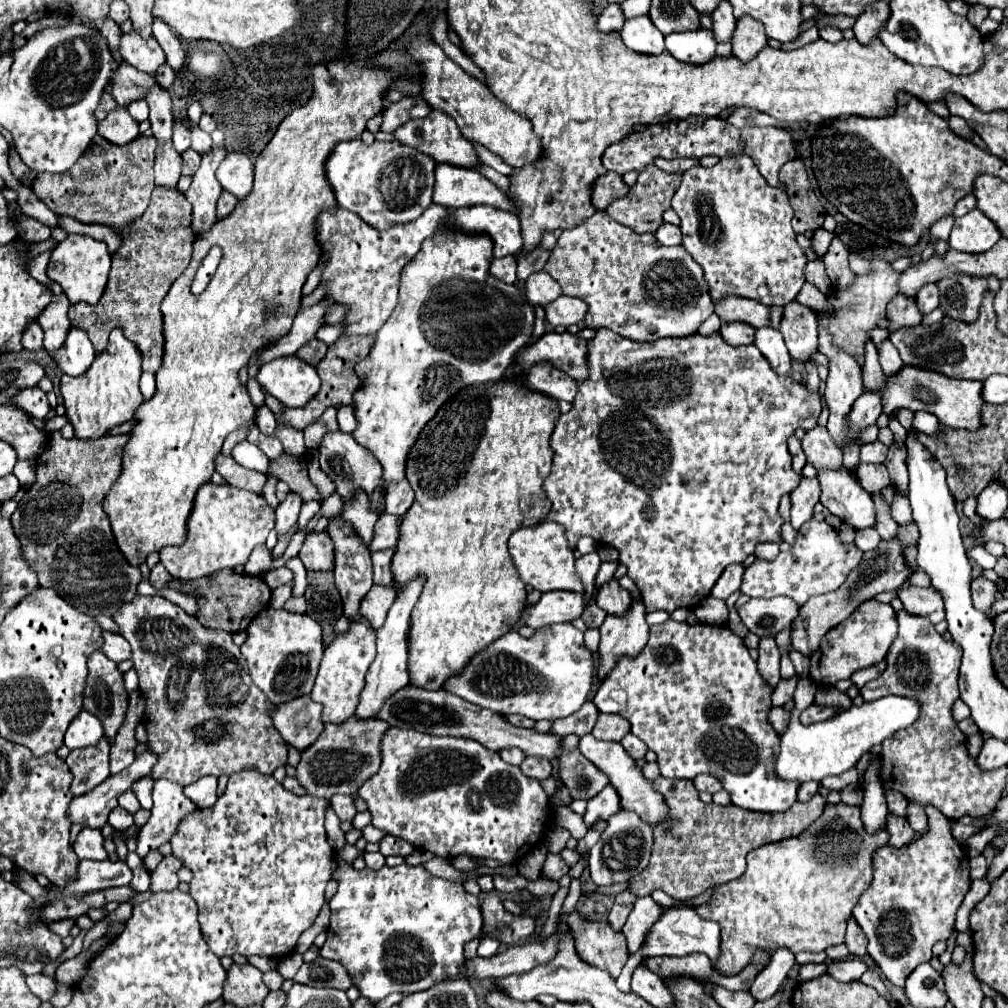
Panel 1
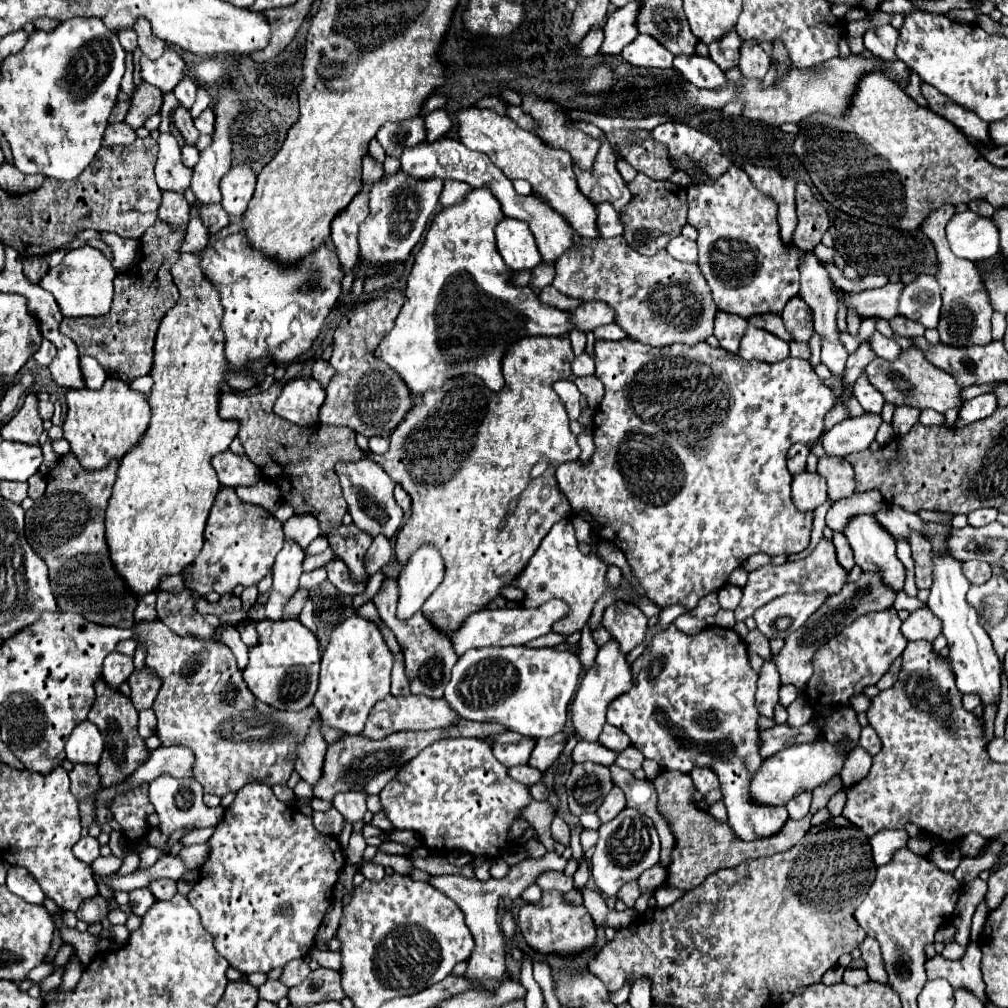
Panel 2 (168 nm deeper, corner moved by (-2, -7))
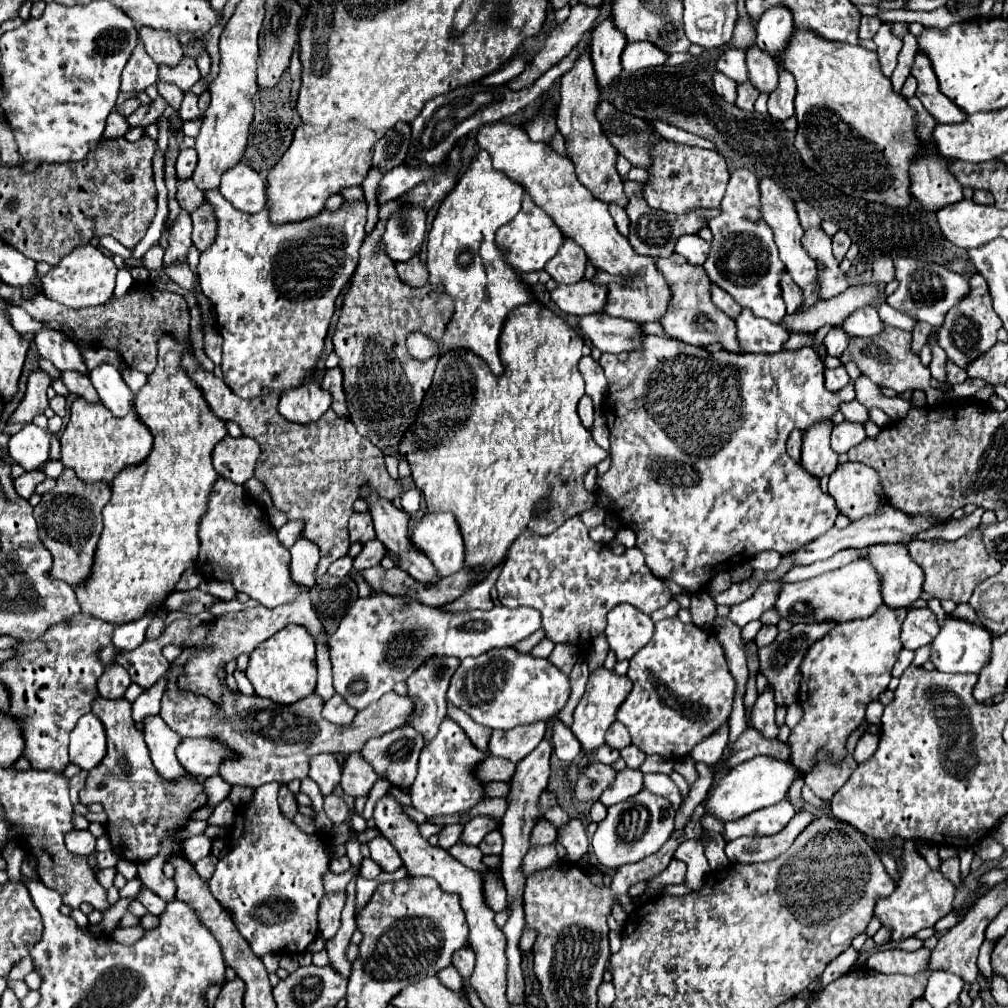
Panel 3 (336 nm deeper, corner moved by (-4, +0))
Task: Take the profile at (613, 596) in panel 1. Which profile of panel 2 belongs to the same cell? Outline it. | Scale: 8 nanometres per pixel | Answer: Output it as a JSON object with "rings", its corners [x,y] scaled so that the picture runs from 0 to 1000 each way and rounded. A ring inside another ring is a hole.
{"rings":[[[610,597],[598,609],[598,623],[606,629],[608,635],[614,637],[614,645],[624,649],[638,637],[642,627],[642,613],[632,601]]]}

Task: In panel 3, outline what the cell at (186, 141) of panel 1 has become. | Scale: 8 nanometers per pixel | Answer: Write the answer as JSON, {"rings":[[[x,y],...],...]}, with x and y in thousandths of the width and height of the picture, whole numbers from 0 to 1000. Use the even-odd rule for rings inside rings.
{"rings":[[[188,146],[180,148],[178,158],[176,158],[176,164],[174,164],[176,174],[178,174],[180,178],[189,176],[189,172],[191,172],[191,168],[193,168],[193,162],[195,162],[195,150],[193,150],[193,148],[188,148]]]}

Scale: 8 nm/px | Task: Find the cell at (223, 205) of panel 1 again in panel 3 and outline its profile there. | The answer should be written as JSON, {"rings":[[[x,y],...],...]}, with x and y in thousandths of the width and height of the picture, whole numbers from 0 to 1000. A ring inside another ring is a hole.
{"rings":[[[203,197],[191,211],[191,243],[197,249],[203,249],[213,233],[215,233],[215,217],[213,217],[213,205]]]}

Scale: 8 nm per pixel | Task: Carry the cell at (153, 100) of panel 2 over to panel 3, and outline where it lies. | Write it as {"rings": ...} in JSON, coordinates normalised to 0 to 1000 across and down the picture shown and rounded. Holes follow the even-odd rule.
{"rings":[[[158,94],[154,100],[150,100],[148,104],[140,104],[132,114],[128,114],[126,116],[126,120],[128,120],[128,124],[130,126],[146,126],[146,124],[150,124],[150,122],[154,122],[158,116],[160,116],[160,112],[162,112],[162,108],[166,106],[166,100]]]}

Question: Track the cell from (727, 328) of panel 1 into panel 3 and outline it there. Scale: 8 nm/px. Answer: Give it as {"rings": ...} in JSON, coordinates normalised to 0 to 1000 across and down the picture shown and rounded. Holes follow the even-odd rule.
{"rings":[[[705,285],[705,297],[707,297],[707,301],[721,313],[721,314],[725,314],[727,318],[733,314],[733,311],[735,311],[735,305],[725,297],[725,293],[721,293],[721,291],[717,291],[713,285]]]}

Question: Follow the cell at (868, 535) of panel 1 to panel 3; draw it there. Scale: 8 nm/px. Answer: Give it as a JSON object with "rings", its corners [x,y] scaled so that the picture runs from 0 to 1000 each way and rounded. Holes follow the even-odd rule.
{"rings":[[[850,555],[834,564],[816,568],[813,572],[781,578],[769,596],[769,604],[777,614],[785,614],[787,618],[789,614],[793,614],[793,610],[795,610],[793,616],[801,618],[828,614],[830,618],[836,618],[842,614],[862,612],[864,608],[868,608],[868,602],[872,602],[872,598],[876,598],[876,592],[872,590],[872,572],[868,570],[868,564],[864,563],[862,557]],[[787,608],[791,608],[791,612],[787,612]]]}

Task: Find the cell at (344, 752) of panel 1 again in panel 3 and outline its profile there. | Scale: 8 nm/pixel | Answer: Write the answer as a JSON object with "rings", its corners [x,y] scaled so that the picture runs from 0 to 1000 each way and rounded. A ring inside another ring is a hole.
{"rings":[[[400,719],[378,731],[366,733],[360,739],[358,749],[368,757],[376,771],[392,781],[404,783],[412,775],[412,761],[420,737],[420,729],[414,723]]]}

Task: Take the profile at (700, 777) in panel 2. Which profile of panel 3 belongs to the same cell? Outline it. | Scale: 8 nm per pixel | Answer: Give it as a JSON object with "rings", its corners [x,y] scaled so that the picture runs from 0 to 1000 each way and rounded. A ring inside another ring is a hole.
{"rings":[[[723,721],[713,725],[713,729],[705,729],[705,733],[699,733],[697,737],[693,737],[693,741],[689,741],[689,745],[686,745],[688,755],[699,757],[703,761],[709,759],[715,753],[715,747],[721,739],[721,727],[723,727]]]}

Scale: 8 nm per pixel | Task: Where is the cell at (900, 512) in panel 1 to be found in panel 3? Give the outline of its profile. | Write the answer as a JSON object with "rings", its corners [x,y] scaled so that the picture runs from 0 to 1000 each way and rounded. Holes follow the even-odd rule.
{"rings":[[[961,527],[949,537],[938,537],[938,535],[926,535],[926,537],[914,537],[908,535],[904,541],[900,541],[904,555],[916,564],[918,568],[918,578],[916,586],[930,592],[930,594],[943,594],[949,600],[959,598],[963,592],[963,586],[979,572],[987,570],[993,566],[993,557],[983,555],[979,551],[971,527]]]}

